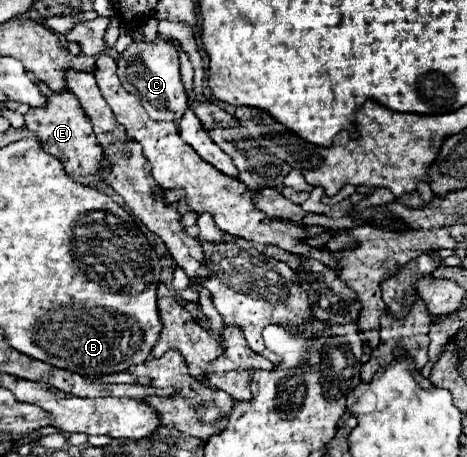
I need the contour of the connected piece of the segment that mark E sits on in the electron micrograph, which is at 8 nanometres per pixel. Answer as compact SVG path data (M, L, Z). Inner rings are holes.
M36 80L36 84L38 84L40 92L44 96L48 96L48 104L30 108L24 114L24 128L30 130L40 140L42 148L48 154L54 154L56 158L60 158L60 162L64 164L66 172L72 178L80 178L80 176L86 176L86 174L98 174L102 166L106 168L108 162L104 162L104 158L102 158L102 148L94 138L92 124L86 118L84 110L80 108L76 96L70 90L54 92L44 82L38 82L38 80Z

